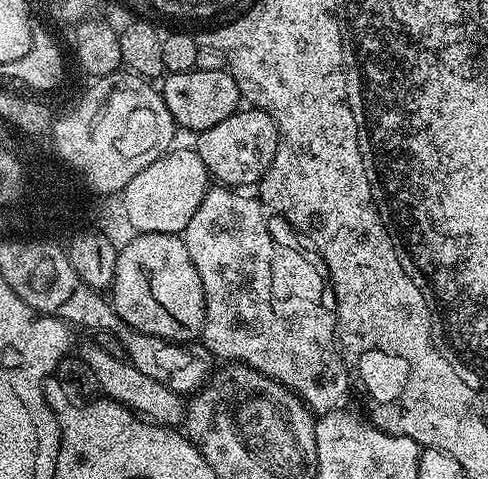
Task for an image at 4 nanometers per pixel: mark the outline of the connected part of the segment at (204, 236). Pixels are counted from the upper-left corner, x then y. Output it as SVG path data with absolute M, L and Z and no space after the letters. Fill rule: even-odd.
M219 184L213 185L202 200L202 204L198 204L198 212L194 212L194 216L190 216L190 224L186 224L184 233L182 235L184 243L186 244L186 252L190 252L190 260L194 260L194 268L198 268L198 276L202 280L202 288L204 289L204 333L202 335L202 343L209 350L212 355L215 355L220 360L235 360L237 363L245 366L253 366L254 369L262 372L268 378L272 378L276 382L280 382L287 390L293 390L295 394L300 397L308 409L312 411L313 415L319 416L321 414L329 414L332 410L342 410L349 405L348 402L348 382L350 386L350 375L348 373L348 366L344 363L344 356L340 352L338 345L338 335L336 333L336 314L330 314L330 304L328 300L322 302L322 318L320 318L320 310L314 304L306 304L306 306L296 306L294 314L290 318L298 318L298 320L278 320L272 314L272 306L270 306L270 272L268 272L268 262L270 262L270 240L269 233L266 232L266 213L265 207L261 205L255 197L247 198L247 193L241 192L236 188L229 188ZM310 310L310 316L302 316L300 312Z

